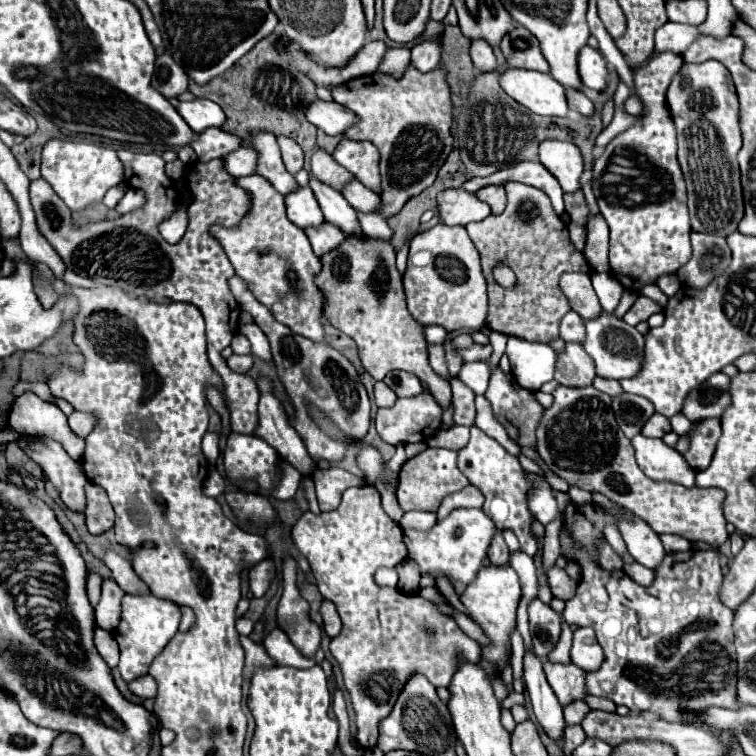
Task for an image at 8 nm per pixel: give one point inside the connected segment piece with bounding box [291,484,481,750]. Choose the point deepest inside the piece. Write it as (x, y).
(381, 645)

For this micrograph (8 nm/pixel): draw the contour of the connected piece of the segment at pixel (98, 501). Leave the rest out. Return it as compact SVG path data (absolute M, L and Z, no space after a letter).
M87 484L85 496L87 496L87 506L85 506L87 530L95 536L111 530L113 522L115 522L115 512L111 508L111 502L109 502L105 490L101 486Z

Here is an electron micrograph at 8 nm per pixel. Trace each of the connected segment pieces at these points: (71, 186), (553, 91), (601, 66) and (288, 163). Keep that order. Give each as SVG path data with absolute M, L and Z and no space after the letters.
M49 140L45 144L41 174L51 176L51 188L71 210L83 210L91 202L99 202L111 186L123 182L123 166L113 148L71 140Z
M507 68L499 74L501 88L519 104L541 116L567 116L565 88L551 74Z
M583 46L577 56L577 72L583 86L593 90L603 90L607 86L607 64L599 50L591 46Z
M279 136L277 138L277 144L281 148L281 158L283 158L283 164L285 168L295 174L303 168L303 150L297 146L297 142L293 142L291 138L285 138L285 136Z

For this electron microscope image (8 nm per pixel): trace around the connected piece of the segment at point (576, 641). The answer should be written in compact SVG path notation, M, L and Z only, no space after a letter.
M577 628L573 634L571 662L583 670L597 670L603 662L603 650L595 638L595 632L589 628Z

